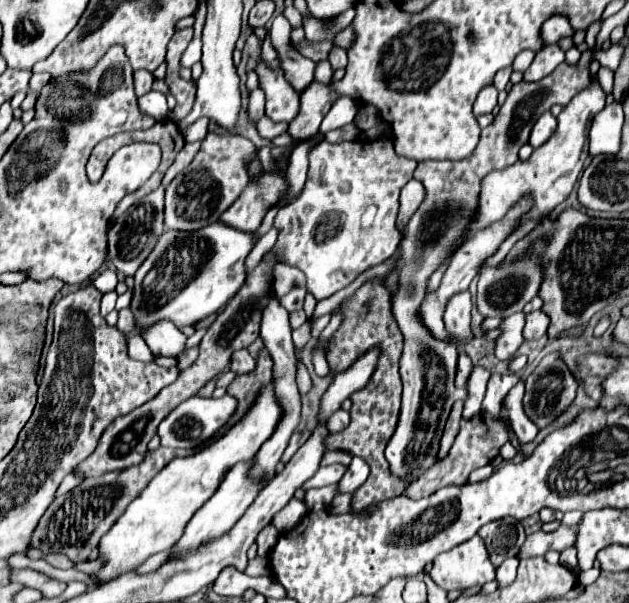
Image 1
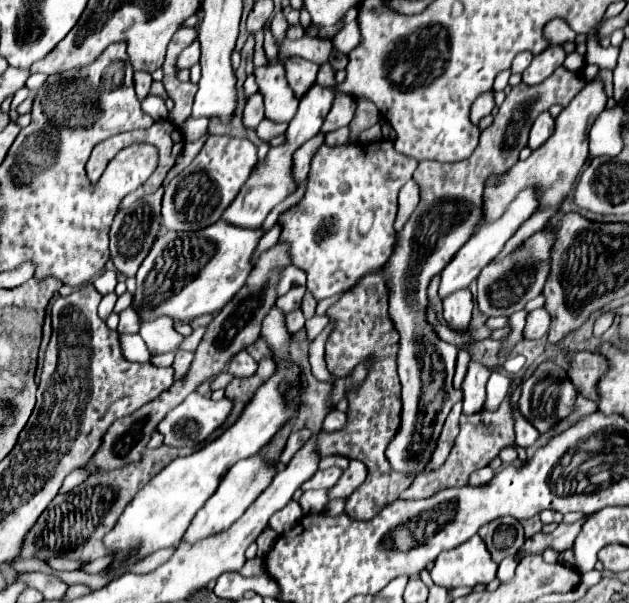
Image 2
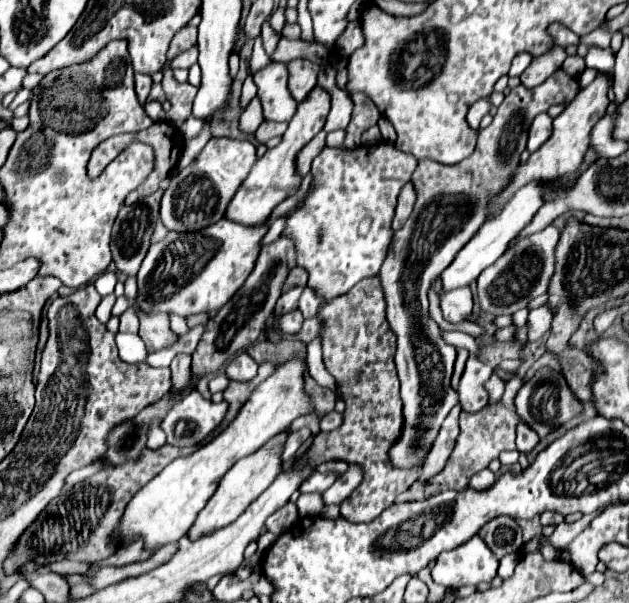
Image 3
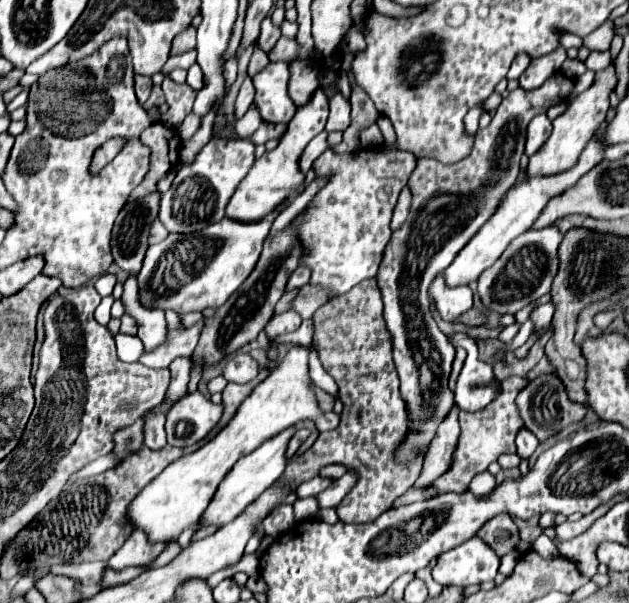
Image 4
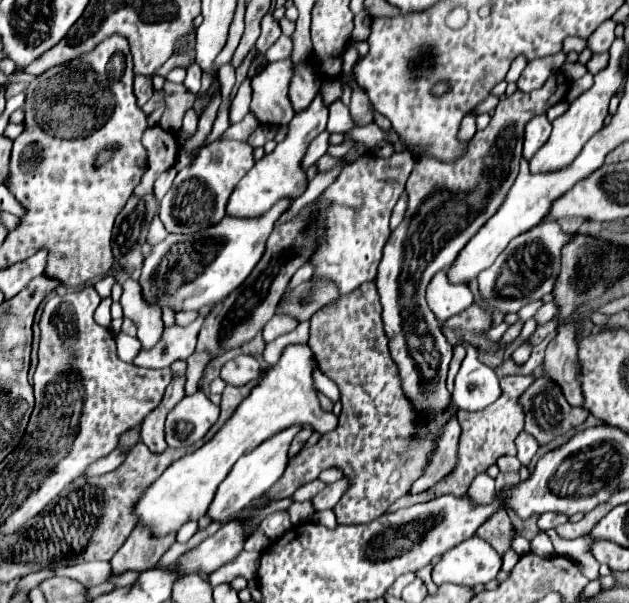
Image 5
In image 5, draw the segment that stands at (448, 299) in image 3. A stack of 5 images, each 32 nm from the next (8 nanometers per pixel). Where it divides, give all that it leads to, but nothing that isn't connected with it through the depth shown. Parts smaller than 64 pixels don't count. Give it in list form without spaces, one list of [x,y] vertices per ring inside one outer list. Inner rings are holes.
[[[438,272],[428,286],[426,300],[436,318],[452,318],[472,306],[472,292],[467,284],[448,284],[446,272]]]

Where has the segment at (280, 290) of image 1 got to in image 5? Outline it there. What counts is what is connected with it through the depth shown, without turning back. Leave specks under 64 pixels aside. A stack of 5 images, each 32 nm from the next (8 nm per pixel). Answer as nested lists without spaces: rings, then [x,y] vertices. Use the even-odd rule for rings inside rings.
[[[304,264],[300,270],[296,270],[296,274],[292,276],[292,280],[290,280],[288,288],[292,288],[292,286],[298,286],[298,284],[306,282],[310,276],[312,276],[312,268],[310,268],[310,264]]]

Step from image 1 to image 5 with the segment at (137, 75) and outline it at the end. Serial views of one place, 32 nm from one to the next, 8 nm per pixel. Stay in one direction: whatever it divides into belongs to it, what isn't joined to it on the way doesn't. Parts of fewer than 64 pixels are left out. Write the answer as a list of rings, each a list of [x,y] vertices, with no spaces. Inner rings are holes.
[[[134,76],[134,94],[138,98],[138,106],[144,106],[146,100],[152,96],[152,78]]]

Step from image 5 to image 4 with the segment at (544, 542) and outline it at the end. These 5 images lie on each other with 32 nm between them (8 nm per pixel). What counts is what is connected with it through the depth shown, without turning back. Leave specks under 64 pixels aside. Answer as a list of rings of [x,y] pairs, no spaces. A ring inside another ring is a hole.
[[[538,536],[536,540],[534,540],[534,550],[538,550],[540,552],[540,556],[542,558],[554,558],[556,554],[558,554],[558,550],[556,550],[556,546],[554,546],[554,542],[548,538],[548,536]]]

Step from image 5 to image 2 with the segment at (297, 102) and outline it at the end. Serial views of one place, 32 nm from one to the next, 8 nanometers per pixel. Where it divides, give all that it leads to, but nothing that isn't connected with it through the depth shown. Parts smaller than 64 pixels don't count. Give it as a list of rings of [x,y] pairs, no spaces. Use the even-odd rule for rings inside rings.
[[[290,56],[286,60],[282,60],[284,68],[286,68],[286,78],[290,88],[294,90],[294,94],[298,98],[302,98],[302,94],[316,82],[316,72],[318,72],[318,64],[304,60],[300,56]]]

